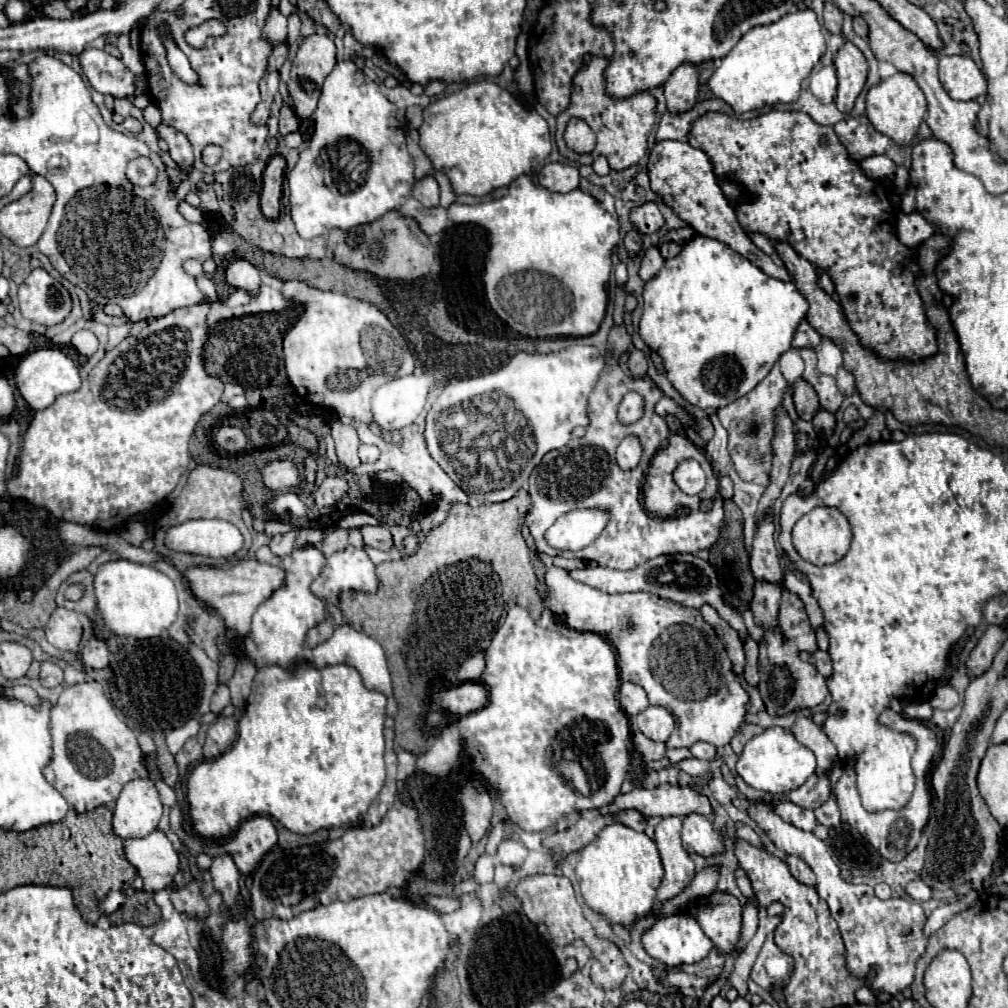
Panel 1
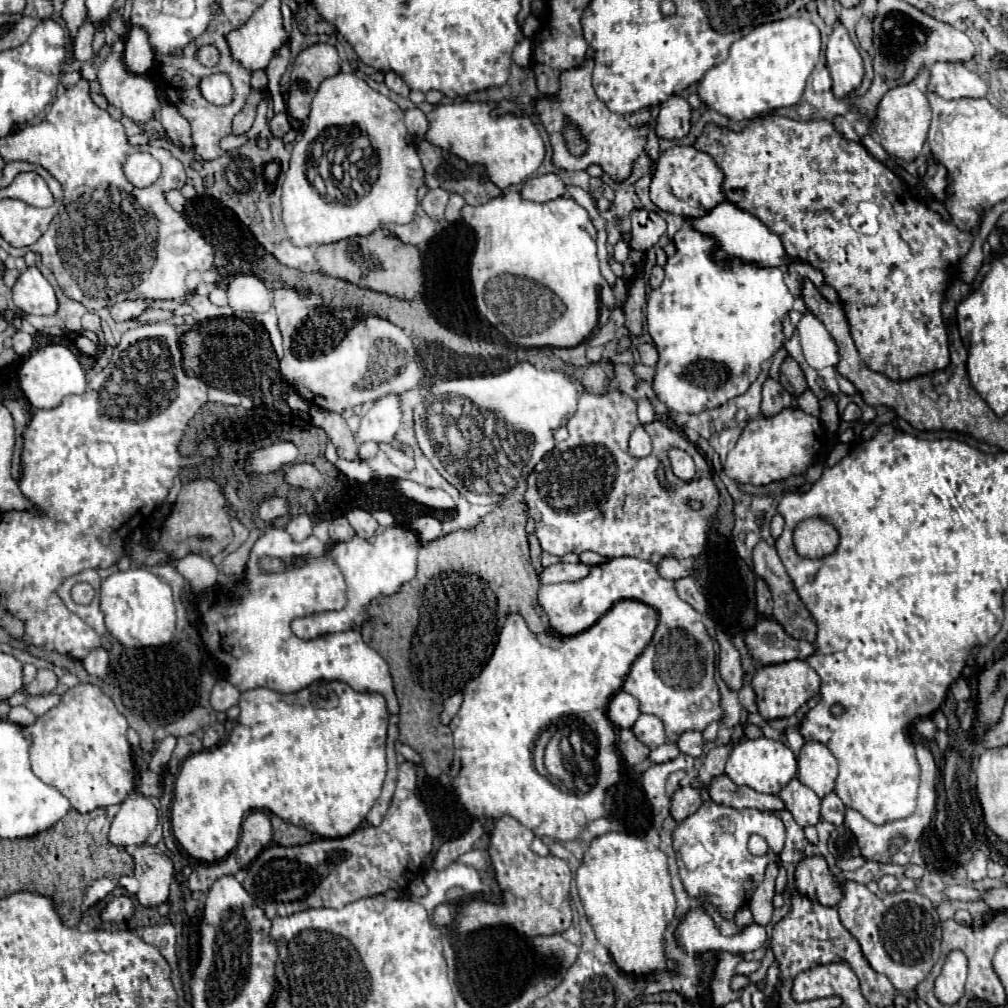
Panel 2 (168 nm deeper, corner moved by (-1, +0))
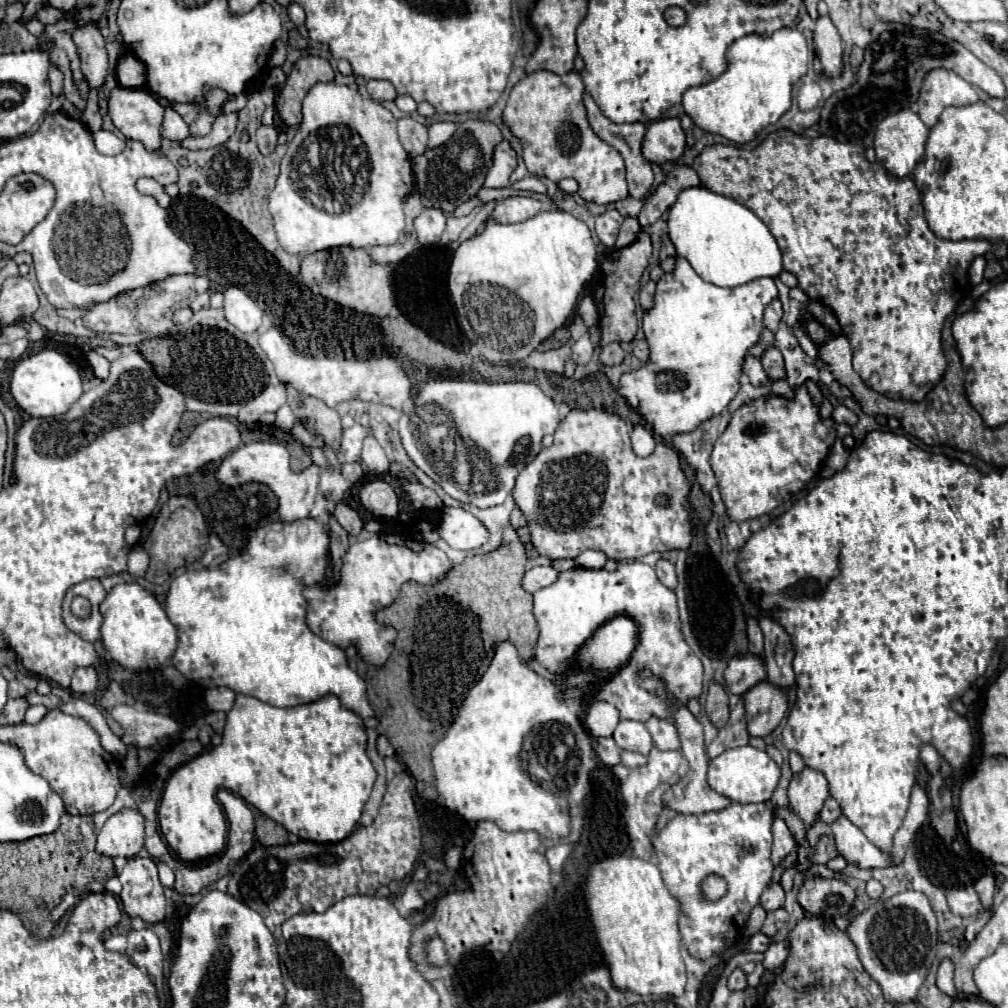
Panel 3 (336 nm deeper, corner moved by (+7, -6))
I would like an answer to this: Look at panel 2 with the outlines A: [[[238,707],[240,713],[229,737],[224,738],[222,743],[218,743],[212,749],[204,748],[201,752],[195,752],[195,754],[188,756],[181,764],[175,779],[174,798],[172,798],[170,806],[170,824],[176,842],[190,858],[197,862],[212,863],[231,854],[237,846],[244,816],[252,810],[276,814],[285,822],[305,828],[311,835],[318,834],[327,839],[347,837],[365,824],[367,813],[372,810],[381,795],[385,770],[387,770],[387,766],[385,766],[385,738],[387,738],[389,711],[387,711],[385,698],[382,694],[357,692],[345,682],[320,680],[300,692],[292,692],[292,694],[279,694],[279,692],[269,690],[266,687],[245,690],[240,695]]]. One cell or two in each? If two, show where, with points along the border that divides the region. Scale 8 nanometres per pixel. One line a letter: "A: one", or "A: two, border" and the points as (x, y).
A: one

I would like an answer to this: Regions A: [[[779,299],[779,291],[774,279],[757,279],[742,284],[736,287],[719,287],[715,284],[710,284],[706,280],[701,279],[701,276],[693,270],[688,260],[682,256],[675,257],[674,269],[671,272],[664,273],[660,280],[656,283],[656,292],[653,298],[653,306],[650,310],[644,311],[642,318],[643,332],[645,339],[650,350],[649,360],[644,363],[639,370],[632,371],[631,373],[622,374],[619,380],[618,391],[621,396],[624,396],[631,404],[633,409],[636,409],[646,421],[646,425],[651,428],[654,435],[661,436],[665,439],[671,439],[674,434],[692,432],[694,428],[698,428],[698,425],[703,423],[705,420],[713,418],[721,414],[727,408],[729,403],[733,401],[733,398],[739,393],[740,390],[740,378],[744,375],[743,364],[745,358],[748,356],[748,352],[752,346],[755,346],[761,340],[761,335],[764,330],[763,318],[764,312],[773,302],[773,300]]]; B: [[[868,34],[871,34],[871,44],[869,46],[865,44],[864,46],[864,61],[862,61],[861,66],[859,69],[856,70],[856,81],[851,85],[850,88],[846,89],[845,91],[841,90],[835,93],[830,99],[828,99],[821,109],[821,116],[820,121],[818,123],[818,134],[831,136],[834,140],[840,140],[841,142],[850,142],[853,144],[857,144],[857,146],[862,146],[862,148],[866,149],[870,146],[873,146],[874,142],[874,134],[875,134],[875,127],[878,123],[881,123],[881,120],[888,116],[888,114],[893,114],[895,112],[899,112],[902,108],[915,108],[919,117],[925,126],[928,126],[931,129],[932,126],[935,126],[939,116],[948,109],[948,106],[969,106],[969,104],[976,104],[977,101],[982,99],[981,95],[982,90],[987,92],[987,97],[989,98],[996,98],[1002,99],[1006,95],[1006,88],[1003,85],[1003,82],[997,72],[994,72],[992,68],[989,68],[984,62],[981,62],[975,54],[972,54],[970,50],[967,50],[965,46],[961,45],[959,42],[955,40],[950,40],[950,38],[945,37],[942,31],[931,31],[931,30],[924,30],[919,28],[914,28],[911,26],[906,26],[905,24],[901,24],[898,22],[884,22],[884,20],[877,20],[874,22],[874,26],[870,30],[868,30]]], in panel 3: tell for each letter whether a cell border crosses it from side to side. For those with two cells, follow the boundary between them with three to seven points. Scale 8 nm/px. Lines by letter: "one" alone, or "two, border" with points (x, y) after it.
A: one
B: two, border (979, 92), (971, 83), (954, 71), (944, 67), (934, 67), (921, 81), (915, 107)

